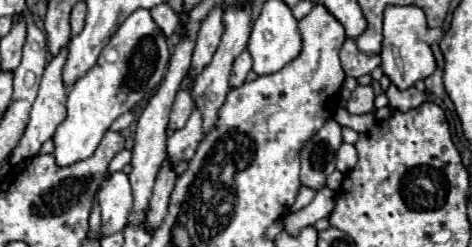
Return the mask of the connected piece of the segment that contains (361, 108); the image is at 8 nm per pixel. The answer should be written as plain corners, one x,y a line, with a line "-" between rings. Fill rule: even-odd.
358,85
352,93
346,109
352,115
364,115
364,113
372,111
374,109
374,91
372,91
372,87
370,85
366,85
366,87

